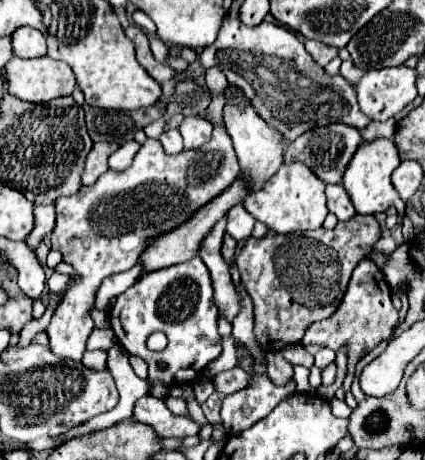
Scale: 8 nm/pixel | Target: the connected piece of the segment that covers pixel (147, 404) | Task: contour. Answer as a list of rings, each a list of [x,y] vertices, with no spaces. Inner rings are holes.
[[[144,395],[136,401],[134,415],[140,423],[152,425],[154,431],[164,439],[170,439],[170,437],[184,439],[184,437],[196,435],[201,429],[201,426],[194,423],[190,417],[178,417],[172,411],[168,411],[168,407],[164,405],[164,399],[156,399],[150,395]]]

